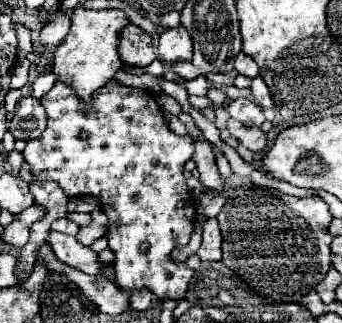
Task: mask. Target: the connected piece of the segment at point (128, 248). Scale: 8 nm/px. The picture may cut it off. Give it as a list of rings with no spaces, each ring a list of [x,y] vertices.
[[[116,80],[106,82],[106,86],[102,86],[102,90],[98,90],[98,92],[94,94],[94,100],[92,100],[90,104],[82,102],[77,97],[73,88],[64,86],[64,82],[56,82],[54,88],[42,98],[42,106],[46,108],[46,114],[48,114],[48,126],[46,126],[46,130],[42,132],[40,138],[30,140],[30,142],[26,144],[26,148],[24,148],[24,152],[22,152],[22,154],[24,154],[24,160],[30,164],[30,168],[34,170],[34,174],[36,174],[38,178],[48,178],[48,180],[58,182],[58,186],[64,190],[64,194],[66,194],[68,198],[88,194],[88,196],[94,196],[94,198],[100,202],[100,206],[102,206],[102,210],[106,212],[108,222],[110,222],[106,236],[108,236],[110,250],[112,250],[114,256],[116,256],[116,258],[114,258],[116,282],[118,282],[118,286],[120,286],[122,290],[132,292],[132,290],[148,288],[148,290],[152,290],[160,300],[170,298],[170,300],[180,302],[180,300],[186,296],[186,288],[188,288],[188,284],[190,284],[190,280],[192,280],[192,276],[194,276],[194,270],[190,270],[190,268],[186,268],[186,266],[182,266],[182,264],[174,264],[174,262],[170,260],[170,252],[172,252],[174,248],[180,248],[180,246],[188,244],[188,242],[190,242],[190,234],[192,234],[192,230],[194,230],[194,216],[196,216],[196,206],[198,206],[198,202],[196,202],[196,198],[190,196],[190,190],[188,190],[186,178],[184,178],[184,164],[186,164],[186,160],[190,160],[190,158],[194,156],[194,148],[196,148],[194,138],[192,138],[192,136],[178,136],[178,134],[174,134],[174,132],[168,128],[168,124],[166,124],[166,120],[164,120],[164,116],[162,116],[162,112],[160,112],[160,106],[156,104],[156,100],[152,98],[152,94],[150,94],[148,90],[122,86],[122,84],[118,84]]]

